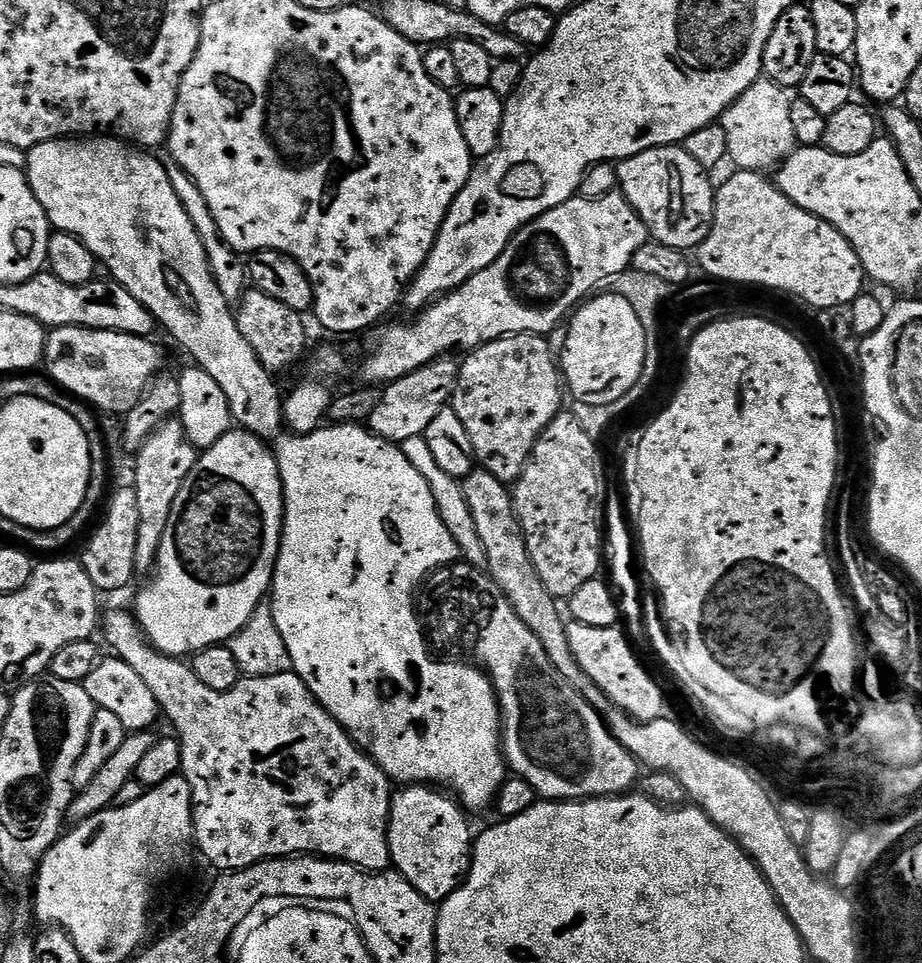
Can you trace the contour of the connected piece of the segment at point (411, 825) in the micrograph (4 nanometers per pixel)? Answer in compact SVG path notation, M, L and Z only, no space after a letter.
M410 784L393 791L388 815L391 867L430 901L444 901L468 879L468 871L472 868L474 831L464 815L465 809L439 787Z

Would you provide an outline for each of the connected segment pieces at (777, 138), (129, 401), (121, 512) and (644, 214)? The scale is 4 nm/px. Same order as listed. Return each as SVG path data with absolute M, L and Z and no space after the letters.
M761 78L738 97L720 117L719 123L726 130L728 160L745 172L763 173L764 168L775 169L796 151L794 126L790 123L790 106L793 97L774 81Z
M54 328L46 336L43 363L48 364L47 375L65 392L97 409L126 414L161 371L160 352L152 342L142 336L97 328Z
M132 486L120 488L115 492L116 489L107 497L102 519L95 525L91 535L87 537L87 540L89 540L88 545L84 548L84 553L79 553L78 556L80 563L83 564L86 570L86 574L90 574L90 582L94 582L94 586L101 593L120 592L132 579L137 579L138 576L136 571L138 494L135 487Z
M668 144L616 164L618 191L634 206L638 218L648 227L651 239L659 244L685 250L699 249L710 234L714 222L716 188L709 173L682 146Z

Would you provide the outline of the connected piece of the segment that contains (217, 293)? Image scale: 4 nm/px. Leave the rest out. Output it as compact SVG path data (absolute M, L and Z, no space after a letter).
M106 136L51 140L50 142L42 142L38 146L27 149L27 153L28 167L26 169L26 175L28 184L34 190L38 202L48 212L49 225L57 232L69 232L70 234L74 234L82 242L86 242L88 249L96 255L97 261L103 267L105 264L112 271L109 272L111 279L122 286L126 286L126 290L130 290L130 294L134 294L134 298L138 298L138 302L142 302L142 306L146 306L146 310L150 310L150 314L155 318L157 325L161 329L165 328L192 355L193 362L200 367L188 368L184 373L179 373L178 376L180 393L182 394L182 406L178 413L178 419L181 426L186 430L189 442L198 450L214 446L214 442L218 442L218 438L225 436L233 427L232 416L240 423L237 425L243 431L253 432L261 440L272 442L272 439L279 434L280 427L285 427L286 424L284 400L282 399L282 395L280 396L280 388L272 381L275 380L273 373L268 372L266 366L262 366L260 355L254 350L254 346L250 346L250 342L246 342L246 338L242 338L242 330L238 330L238 326L236 325L236 315L233 305L222 294L222 290L218 290L218 282L212 273L212 267L206 254L206 246L202 242L202 238L198 234L198 230L194 226L190 214L186 214L186 210L182 206L182 202L178 198L174 186L170 186L170 178L166 174L164 167L160 165L159 159L155 155L141 150L139 147Z

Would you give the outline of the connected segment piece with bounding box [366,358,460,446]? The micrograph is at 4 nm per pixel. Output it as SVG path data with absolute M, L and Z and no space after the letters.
M441 358L406 374L406 378L398 378L381 391L378 406L374 406L374 414L370 414L366 421L367 427L375 436L401 446L406 438L423 436L426 426L430 426L430 421L438 415L438 410L449 407L459 373L457 361Z

